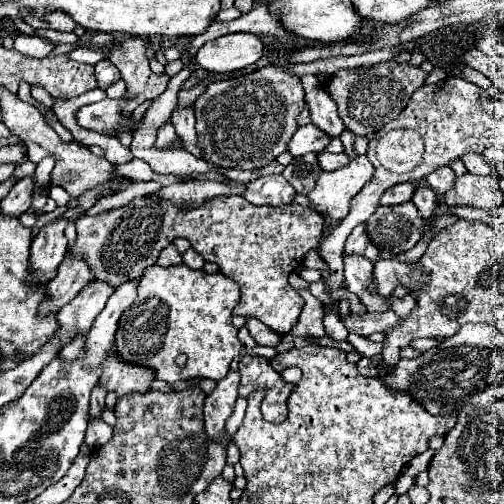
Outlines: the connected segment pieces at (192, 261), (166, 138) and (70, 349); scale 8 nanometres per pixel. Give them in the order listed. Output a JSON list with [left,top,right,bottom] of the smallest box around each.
[[181,249,205,269],[155,123,177,149],[59,333,85,359]]

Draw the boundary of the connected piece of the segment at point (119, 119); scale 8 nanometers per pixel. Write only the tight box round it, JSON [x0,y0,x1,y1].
[75,99,131,135]

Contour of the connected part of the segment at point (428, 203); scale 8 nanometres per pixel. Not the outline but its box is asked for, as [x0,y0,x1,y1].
[411,187,437,217]

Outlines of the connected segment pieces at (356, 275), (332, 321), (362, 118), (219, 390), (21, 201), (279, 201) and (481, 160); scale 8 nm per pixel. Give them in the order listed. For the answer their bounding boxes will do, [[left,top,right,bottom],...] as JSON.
[[345,255,387,311],[323,313,349,341],[323,61,429,137],[205,371,241,439],[1,177,45,217],[243,175,295,205],[463,153,493,175]]

